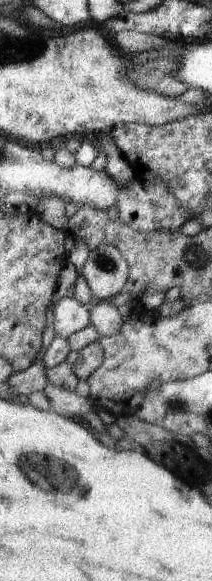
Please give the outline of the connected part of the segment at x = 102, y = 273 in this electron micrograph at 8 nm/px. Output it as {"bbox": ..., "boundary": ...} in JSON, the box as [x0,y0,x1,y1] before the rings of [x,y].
{"bbox":[82,245,129,302],"boundary":[[[112,245],[92,249],[82,270],[95,301],[106,302],[116,297],[129,278],[129,264]]]}

